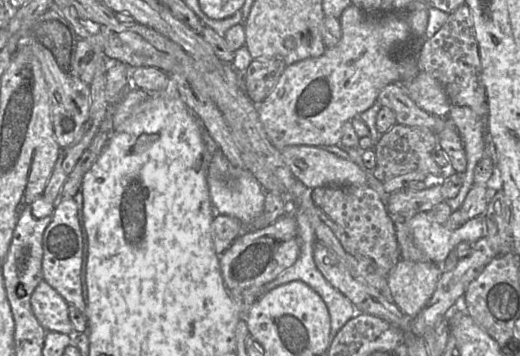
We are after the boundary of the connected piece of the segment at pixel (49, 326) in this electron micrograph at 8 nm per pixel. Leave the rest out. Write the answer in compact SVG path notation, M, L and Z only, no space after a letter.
M46 281L38 284L30 303L36 319L46 331L74 334L68 314L69 304Z

